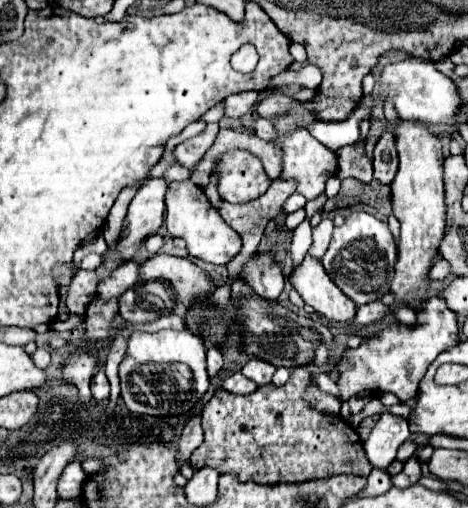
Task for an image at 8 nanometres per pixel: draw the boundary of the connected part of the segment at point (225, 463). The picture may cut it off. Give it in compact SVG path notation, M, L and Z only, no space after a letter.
M295 368L291 370L291 378L283 384L283 386L275 386L275 384L267 384L267 386L261 386L257 388L253 394L233 394L229 390L217 390L213 394L213 398L205 404L203 412L201 412L201 426L203 426L203 444L193 452L193 468L195 470L201 470L201 468L213 468L217 470L219 474L227 474L227 472L233 472L237 474L237 478L241 482L257 482L257 484L295 484L295 482L307 482L307 480L317 480L317 478L327 478L327 476L335 476L335 474L355 474L355 476L369 476L371 472L371 464L363 452L363 444L361 444L361 438L359 434L353 430L351 424L347 424L341 416L337 414L327 414L327 412L319 412L315 410L313 406L309 406L303 396L305 396L305 390L309 388L311 384L311 372L307 368Z

